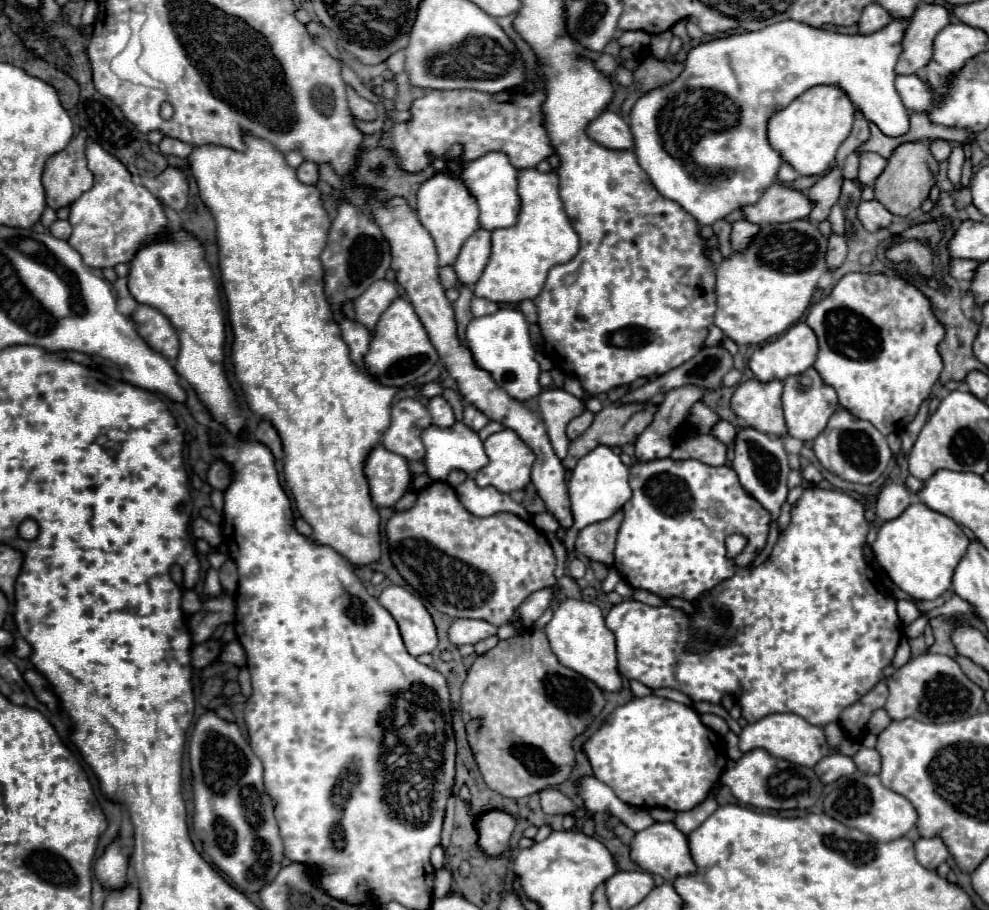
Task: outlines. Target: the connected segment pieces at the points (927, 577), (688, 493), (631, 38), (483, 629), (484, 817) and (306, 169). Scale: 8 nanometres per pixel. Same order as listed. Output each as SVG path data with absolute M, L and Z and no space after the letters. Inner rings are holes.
M912 503L900 517L882 523L872 551L888 577L912 599L936 599L952 585L952 575L966 555L970 539L950 517L928 509L924 503Z
M656 459L646 463L636 463L630 467L630 487L632 499L622 507L624 521L618 531L616 541L616 561L614 567L626 583L634 589L646 589L656 593L662 599L680 597L686 601L698 599L708 589L716 587L720 581L726 581L736 573L736 565L748 567L756 553L766 545L770 533L770 513L764 509L752 495L744 493L736 471L728 465L712 467L702 461L674 461L674 459ZM740 533L748 539L744 553L736 557L726 555L726 537Z
M624 31L618 41L624 47L642 47L642 45L648 47L650 45L650 35L644 33L644 31Z
M454 619L450 631L448 631L448 637L454 645L474 645L482 639L488 639L492 635L496 635L498 627L494 627L492 623L488 621L478 621L478 619Z
M490 809L484 811L476 823L478 833L478 847L484 855L496 859L498 855L506 855L510 849L510 839L516 827L516 817L512 813L506 813L504 809Z
M304 161L298 169L296 169L296 177L306 183L306 185L314 185L318 181L318 171L316 165L312 161Z

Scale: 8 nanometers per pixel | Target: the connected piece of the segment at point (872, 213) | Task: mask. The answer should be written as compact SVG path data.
M862 201L858 207L858 219L862 221L862 225L868 231L878 231L884 227L890 227L892 223L892 213L888 213L888 209L884 209L884 205L880 205L878 201Z

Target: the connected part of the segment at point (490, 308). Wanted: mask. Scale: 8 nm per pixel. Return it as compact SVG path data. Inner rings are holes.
M478 297L472 299L472 315L474 317L484 317L488 313L496 313L496 309L498 309L498 305L488 299L478 299Z

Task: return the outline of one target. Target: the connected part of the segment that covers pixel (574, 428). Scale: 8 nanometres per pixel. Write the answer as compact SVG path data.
M584 411L582 415L578 415L578 417L574 417L570 423L568 423L568 429L566 429L566 433L568 433L568 439L572 441L572 439L576 439L576 437L580 437L580 433L584 433L586 429L588 429L588 425L592 423L592 413L590 411Z

